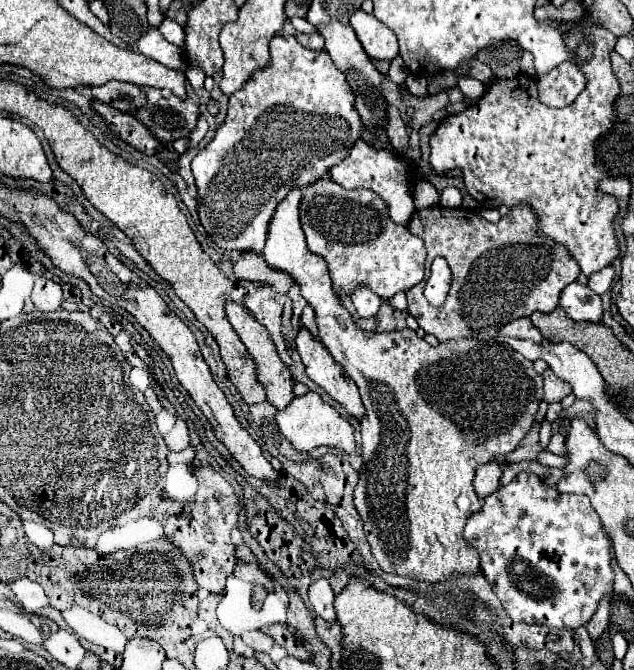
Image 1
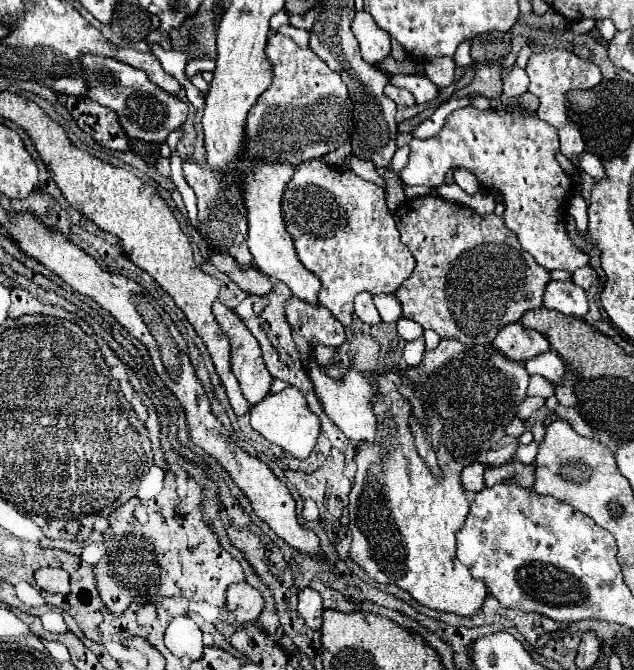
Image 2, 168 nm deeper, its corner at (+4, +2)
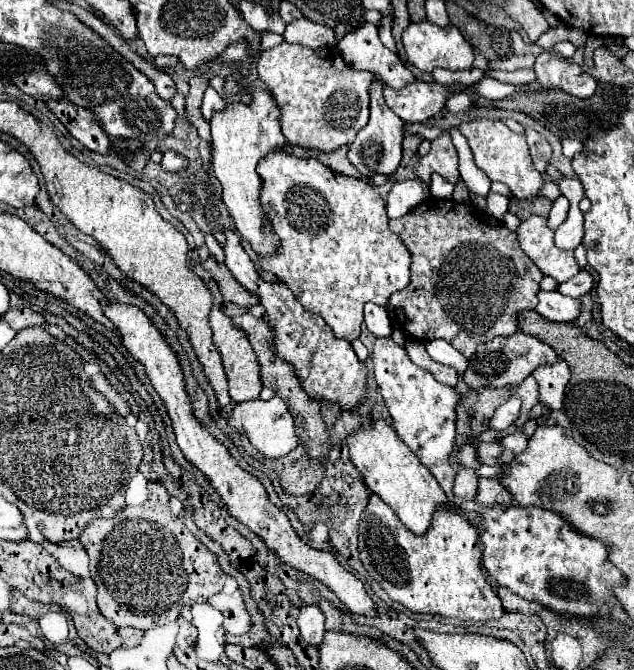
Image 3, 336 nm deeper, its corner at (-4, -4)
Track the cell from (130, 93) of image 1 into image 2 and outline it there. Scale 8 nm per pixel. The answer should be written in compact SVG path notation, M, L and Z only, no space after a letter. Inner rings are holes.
M60 77L52 83L52 89L56 93L66 93L66 95L84 95L84 93L88 93L86 81L82 77Z

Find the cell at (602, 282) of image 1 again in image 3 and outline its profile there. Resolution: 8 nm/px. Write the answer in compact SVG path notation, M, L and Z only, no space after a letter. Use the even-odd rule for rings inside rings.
M582 269L582 271L578 271L578 275L574 275L574 279L568 279L568 281L564 281L564 283L560 283L560 285L558 285L558 291L560 291L562 295L582 297L582 295L586 295L586 293L592 289L592 285L594 285L594 281L592 281L590 273Z

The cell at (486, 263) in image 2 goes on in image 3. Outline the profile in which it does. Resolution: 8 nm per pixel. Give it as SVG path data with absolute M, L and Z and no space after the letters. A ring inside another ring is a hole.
M428 199L410 209L404 217L392 219L388 227L400 237L412 259L410 283L402 291L390 295L400 329L408 337L414 337L416 341L444 339L466 359L470 359L478 343L484 343L490 337L516 333L518 311L534 309L542 273L538 267L534 267L534 263L530 263L530 259L526 259L526 255L522 255L516 233L482 209L474 209L472 203L458 203L454 199Z

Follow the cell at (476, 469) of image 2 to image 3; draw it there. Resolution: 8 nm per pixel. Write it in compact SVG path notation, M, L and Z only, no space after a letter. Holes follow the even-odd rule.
M460 469L454 475L454 497L458 499L474 499L474 491L478 489L478 475L474 473L474 469Z

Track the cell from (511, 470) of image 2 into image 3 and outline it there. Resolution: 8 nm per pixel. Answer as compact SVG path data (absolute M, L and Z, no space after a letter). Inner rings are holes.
M496 477L478 479L478 493L476 493L474 501L480 505L486 505L486 507L496 507L496 505L510 507L512 505L510 493L502 485L498 485Z

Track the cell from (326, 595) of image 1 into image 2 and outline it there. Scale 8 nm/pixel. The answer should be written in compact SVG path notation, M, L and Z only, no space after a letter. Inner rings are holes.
M312 587L302 589L298 595L298 613L304 617L304 621L310 629L320 629L322 627L322 613L324 613L322 595Z

